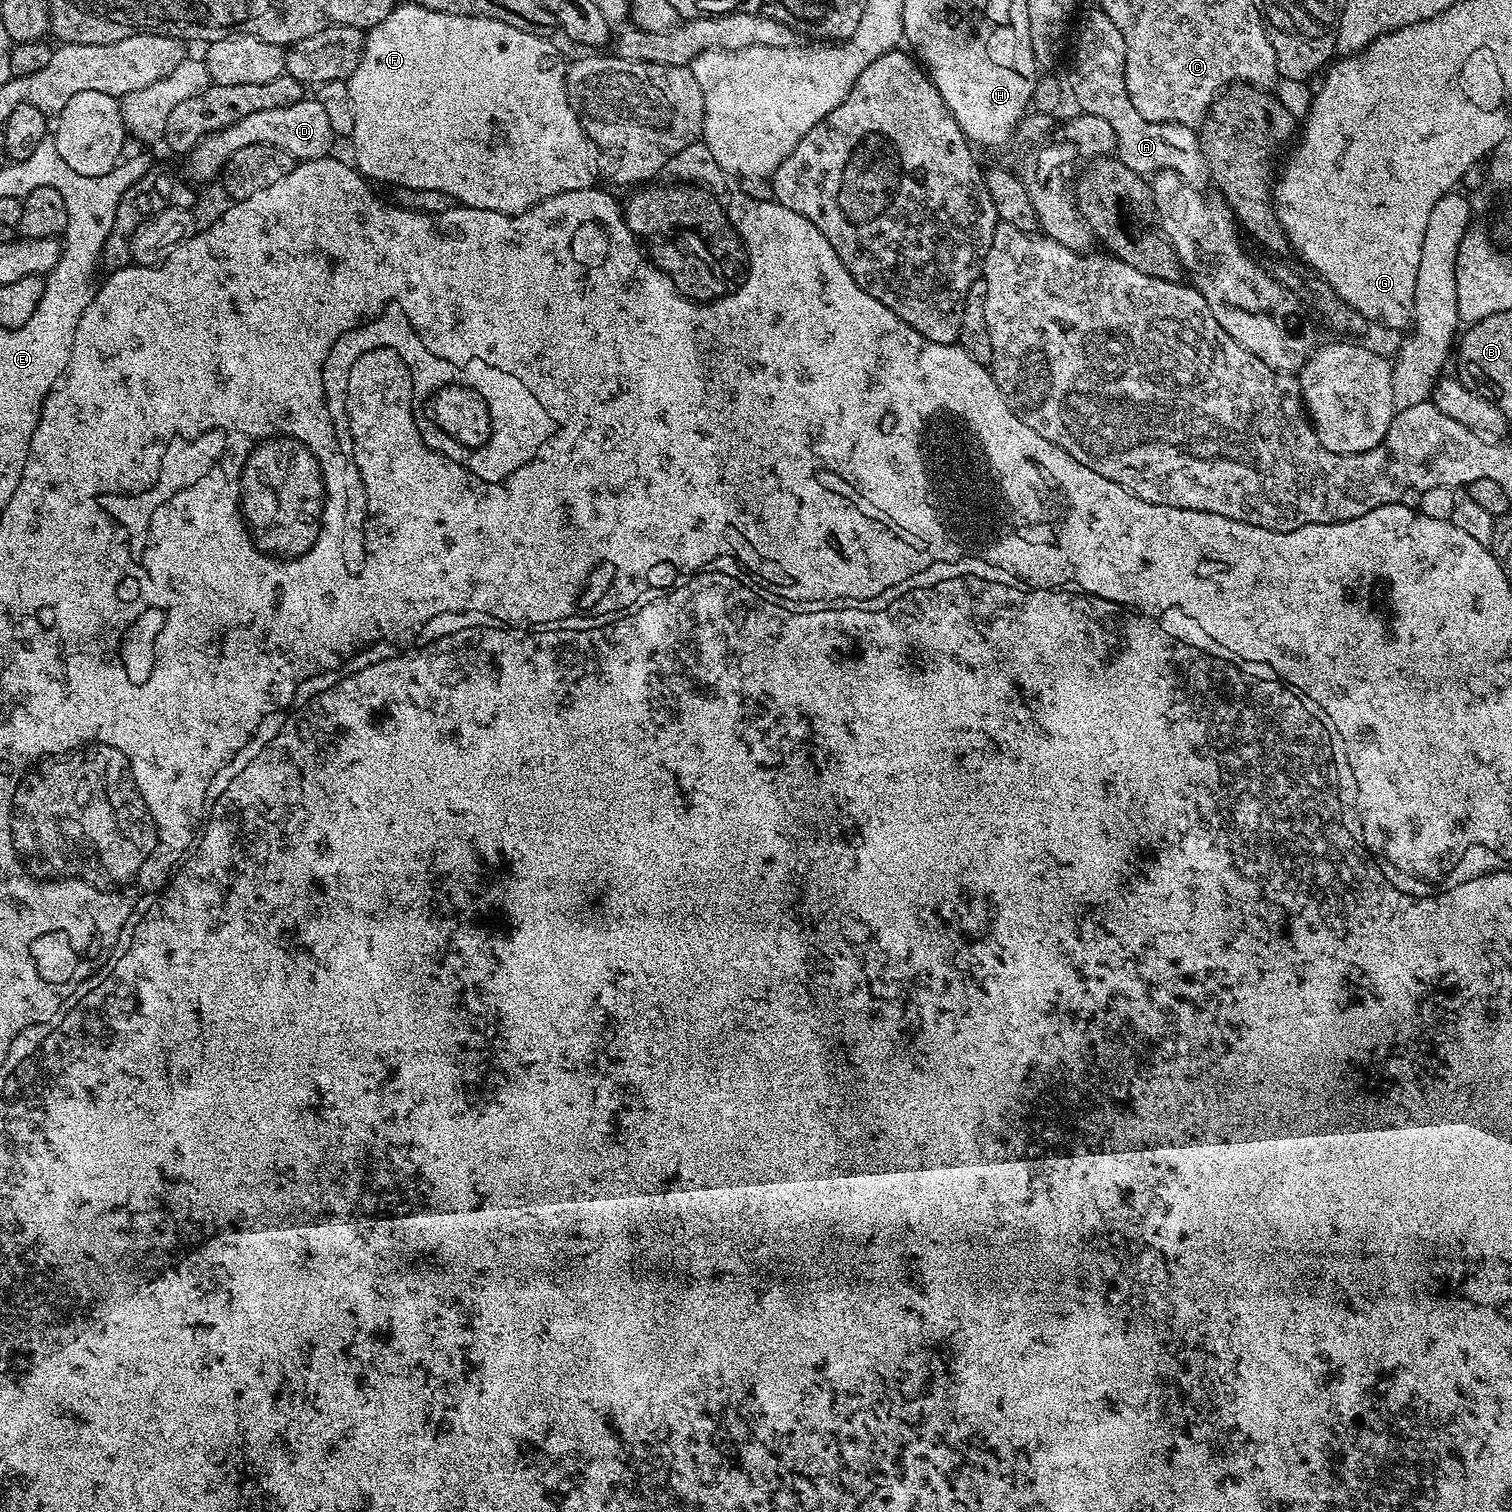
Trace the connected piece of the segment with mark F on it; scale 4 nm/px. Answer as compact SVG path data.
M420 2L403 4L393 8L381 24L367 29L364 49L360 51L360 61L356 63L354 74L347 79L347 97L353 116L351 159L361 176L377 185L397 184L400 188L409 188L408 192L412 194L422 190L434 190L446 194L457 205L478 210L494 210L507 216L516 216L559 192L593 187L592 160L588 157L590 141L584 135L584 127L568 101L564 85L566 60L560 57L559 50L551 44L553 41L549 37L526 34L526 30L514 30L514 26L506 26L506 22L498 22L494 18L442 14L424 7Z

